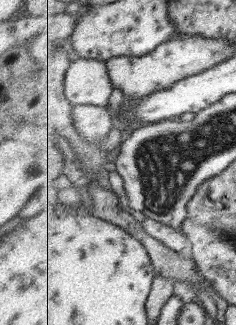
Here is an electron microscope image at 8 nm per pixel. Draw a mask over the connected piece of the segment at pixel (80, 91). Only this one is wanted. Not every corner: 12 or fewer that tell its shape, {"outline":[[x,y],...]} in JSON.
{"outline":[[73,55],[64,78],[71,105],[107,107],[106,61]]}

